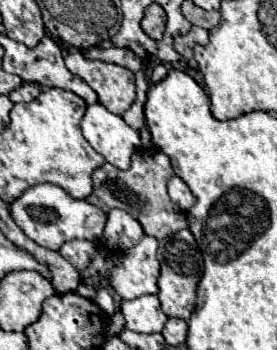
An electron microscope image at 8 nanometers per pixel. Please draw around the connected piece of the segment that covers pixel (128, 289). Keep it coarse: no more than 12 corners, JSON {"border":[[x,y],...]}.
{"border":[[157,241],[117,255],[109,285],[121,299],[159,291]]}

